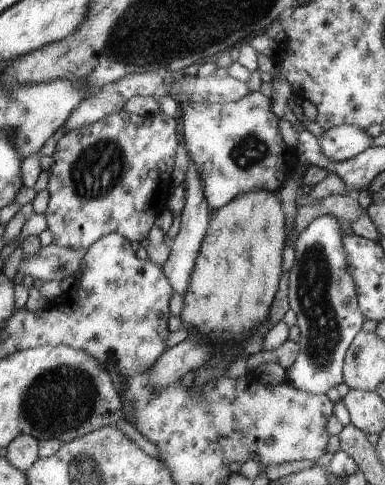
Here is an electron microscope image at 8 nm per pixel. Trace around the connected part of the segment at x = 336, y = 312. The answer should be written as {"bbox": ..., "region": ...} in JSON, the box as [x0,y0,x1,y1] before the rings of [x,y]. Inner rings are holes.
{"bbox":[286,215,365,394],"region":[[[332,215],[319,216],[317,219],[314,219],[311,222],[311,225],[307,226],[307,229],[303,231],[296,240],[296,252],[295,252],[295,265],[292,267],[289,272],[289,305],[291,311],[295,311],[297,315],[297,324],[296,326],[300,329],[300,338],[296,341],[299,344],[300,352],[298,353],[295,363],[286,370],[286,381],[289,385],[295,386],[300,390],[306,391],[310,394],[326,394],[331,387],[336,387],[339,383],[342,383],[344,376],[344,359],[349,349],[350,343],[355,339],[355,336],[362,330],[363,323],[365,323],[364,315],[361,313],[360,307],[358,306],[358,299],[355,289],[355,284],[353,278],[349,273],[347,273],[347,262],[346,262],[346,253],[343,247],[343,236],[344,233],[341,232],[339,222],[336,217]]]}

